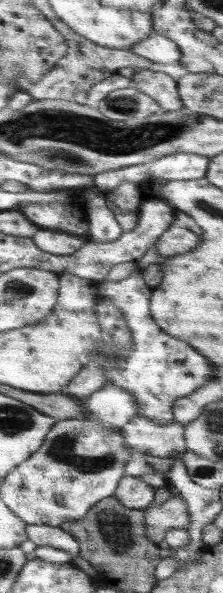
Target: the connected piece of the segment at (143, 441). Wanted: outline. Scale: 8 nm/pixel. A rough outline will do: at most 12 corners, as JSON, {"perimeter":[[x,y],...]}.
{"perimeter":[[136,414],[121,428],[135,453],[185,453],[184,427]]}

